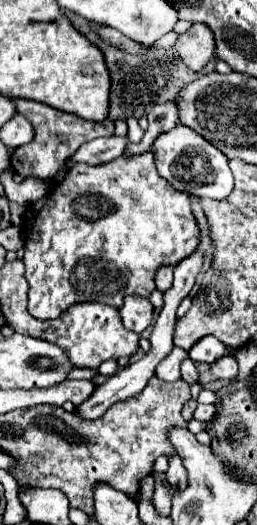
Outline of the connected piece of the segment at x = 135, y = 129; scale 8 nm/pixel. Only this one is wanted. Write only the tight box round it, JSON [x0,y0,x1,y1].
[127,117,144,144]

